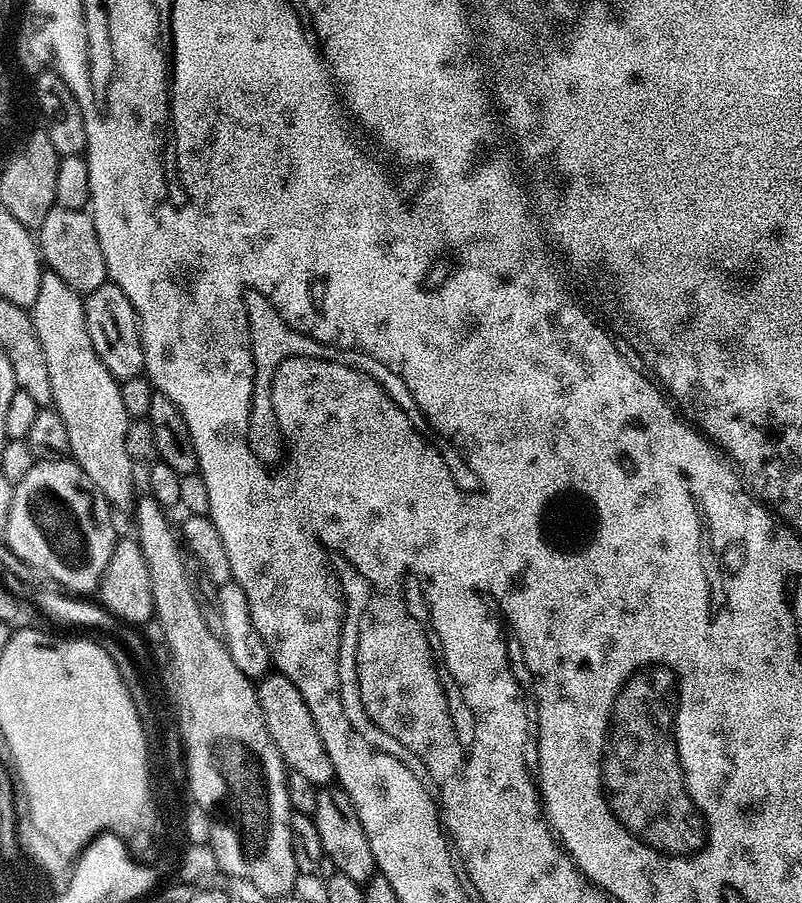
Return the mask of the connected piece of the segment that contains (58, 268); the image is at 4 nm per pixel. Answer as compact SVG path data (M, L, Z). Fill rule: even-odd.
M52 208L38 230L38 243L43 263L75 292L93 292L108 280L106 258L102 258L102 246L98 246L98 230L94 230L91 215L85 209Z

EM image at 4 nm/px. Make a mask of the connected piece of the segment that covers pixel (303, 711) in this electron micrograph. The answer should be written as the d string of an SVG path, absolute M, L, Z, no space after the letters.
M269 671L256 684L258 702L262 706L262 718L266 730L270 730L270 738L274 738L274 746L278 746L278 754L282 754L285 765L291 771L310 778L318 786L328 786L334 780L334 766L330 762L330 754L326 754L326 746L322 744L322 734L318 734L318 726L314 726L314 714L310 714L310 706L306 706L306 698L298 694L298 686L290 682L281 672Z

